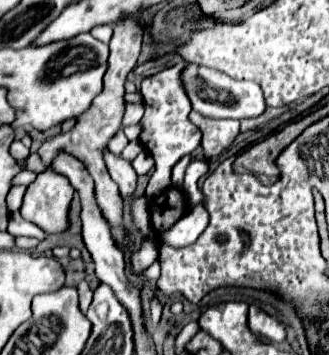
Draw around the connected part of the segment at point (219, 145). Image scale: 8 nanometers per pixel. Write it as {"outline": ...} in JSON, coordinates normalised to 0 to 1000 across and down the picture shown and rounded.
{"outline":[[[584,313],[578,341],[614,369],[614,420],[620,420],[626,448],[663,442],[693,408],[705,408],[705,397],[729,375],[729,341],[717,341],[717,335],[657,341],[657,335],[632,335],[632,330],[614,330],[608,318]]]}

